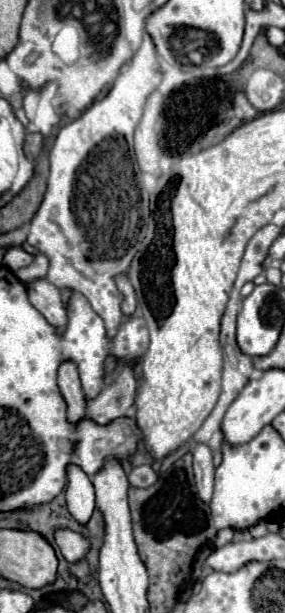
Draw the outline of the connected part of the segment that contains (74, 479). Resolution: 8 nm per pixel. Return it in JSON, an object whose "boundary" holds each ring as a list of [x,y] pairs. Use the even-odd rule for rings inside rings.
{"boundary":[[[71,465],[67,469],[67,477],[69,477],[69,483],[65,489],[67,509],[79,523],[87,523],[95,509],[93,485],[89,477],[81,469],[77,469],[77,465]]]}

